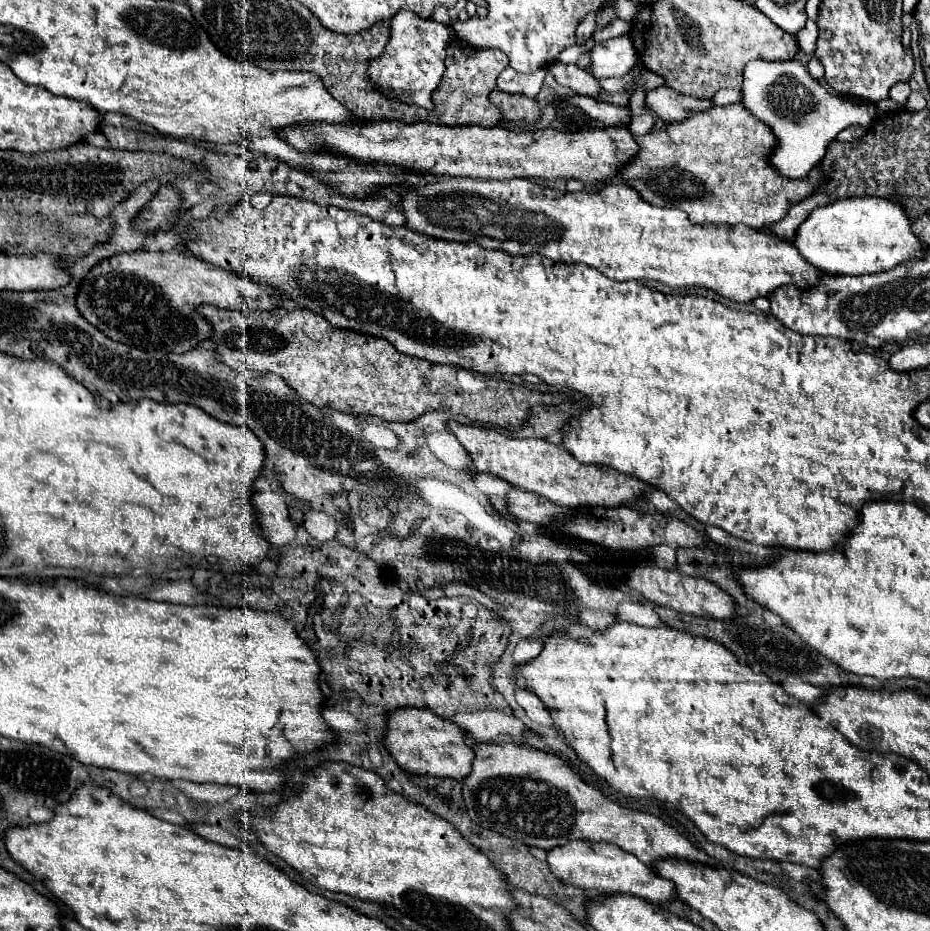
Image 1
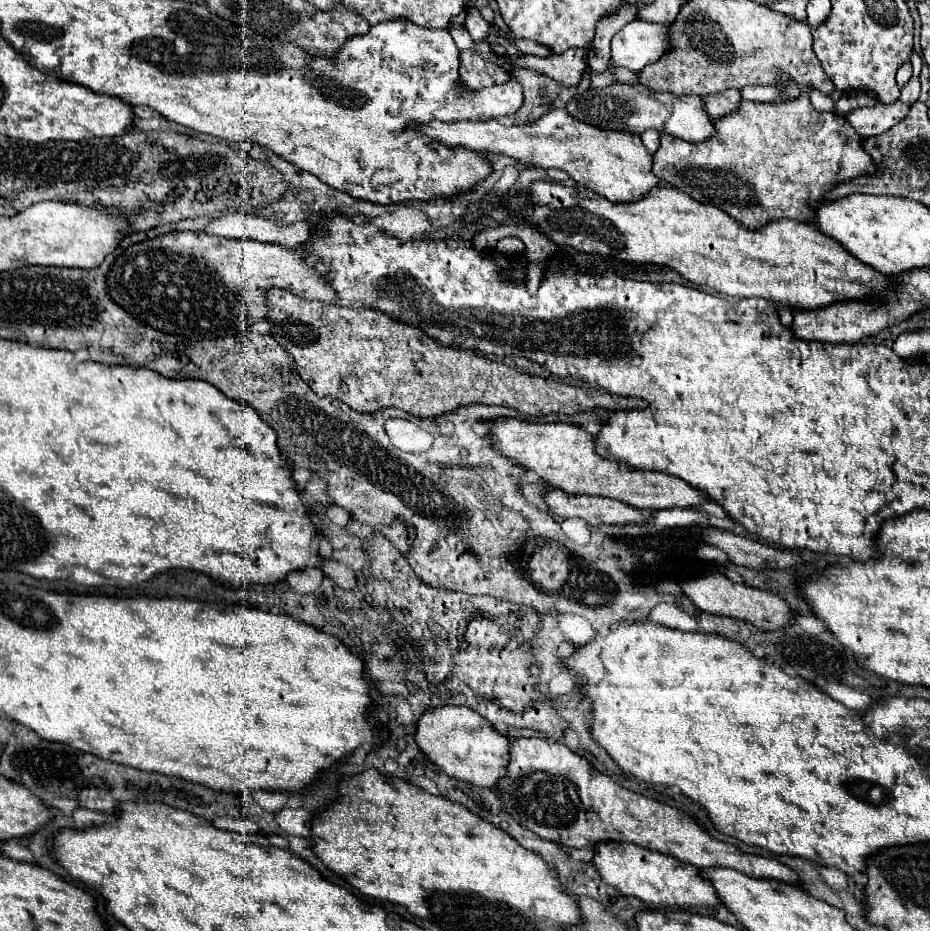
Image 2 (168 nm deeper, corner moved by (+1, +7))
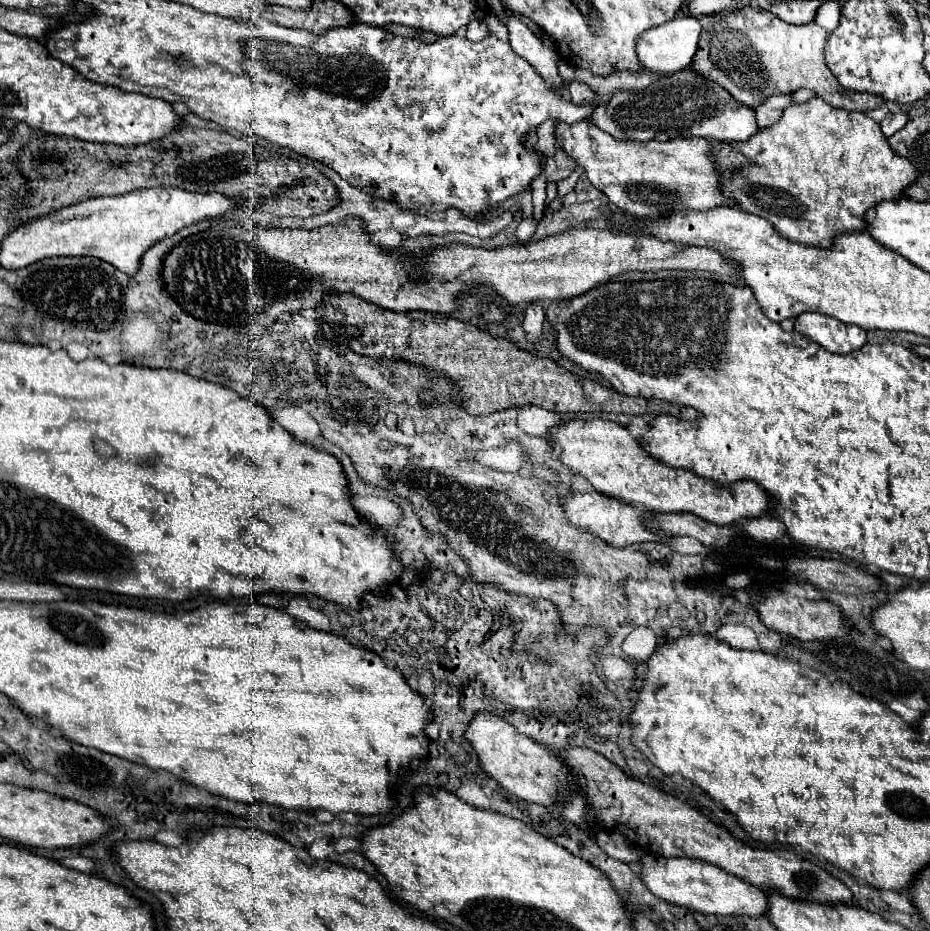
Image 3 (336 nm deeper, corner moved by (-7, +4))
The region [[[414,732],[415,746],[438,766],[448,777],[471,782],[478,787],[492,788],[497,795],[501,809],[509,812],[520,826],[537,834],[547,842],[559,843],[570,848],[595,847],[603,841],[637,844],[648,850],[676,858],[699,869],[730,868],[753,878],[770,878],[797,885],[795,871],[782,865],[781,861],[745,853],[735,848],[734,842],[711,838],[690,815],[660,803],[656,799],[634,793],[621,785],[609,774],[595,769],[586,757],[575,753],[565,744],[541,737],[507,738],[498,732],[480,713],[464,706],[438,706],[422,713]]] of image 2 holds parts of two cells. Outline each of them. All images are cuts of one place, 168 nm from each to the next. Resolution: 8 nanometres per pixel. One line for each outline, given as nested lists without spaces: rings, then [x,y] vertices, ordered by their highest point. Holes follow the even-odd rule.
[[[438,706],[422,713],[414,732],[415,746],[448,777],[492,788],[505,775],[509,738],[498,732],[480,713],[464,706]]]
[[[542,736],[509,738],[509,762],[506,772],[492,789],[501,803],[501,809],[509,812],[520,826],[547,842],[577,849],[595,847],[603,841],[626,842],[655,850],[699,869],[730,868],[753,878],[770,878],[792,885],[798,884],[797,873],[782,865],[780,860],[745,853],[735,848],[732,841],[711,838],[687,813],[622,787],[612,776],[595,769],[586,757],[575,753],[563,743],[546,740]]]

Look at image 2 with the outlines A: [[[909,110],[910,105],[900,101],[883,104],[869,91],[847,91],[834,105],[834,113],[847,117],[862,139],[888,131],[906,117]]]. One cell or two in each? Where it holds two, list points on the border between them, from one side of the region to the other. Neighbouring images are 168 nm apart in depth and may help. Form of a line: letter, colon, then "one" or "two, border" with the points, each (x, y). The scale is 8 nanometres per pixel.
A: two, border (878, 102), (870, 106), (857, 107), (847, 117)

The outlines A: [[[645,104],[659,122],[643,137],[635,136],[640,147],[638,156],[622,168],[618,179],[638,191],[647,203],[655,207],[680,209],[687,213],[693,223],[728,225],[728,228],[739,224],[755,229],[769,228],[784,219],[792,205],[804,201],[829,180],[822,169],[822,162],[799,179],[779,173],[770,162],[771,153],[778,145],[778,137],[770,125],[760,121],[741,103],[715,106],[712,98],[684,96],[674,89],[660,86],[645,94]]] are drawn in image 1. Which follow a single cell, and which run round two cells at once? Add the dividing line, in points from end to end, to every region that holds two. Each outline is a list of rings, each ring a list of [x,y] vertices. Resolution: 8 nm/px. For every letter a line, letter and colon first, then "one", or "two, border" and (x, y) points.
A: two, border (716, 106), (708, 111), (694, 112), (682, 121), (659, 122)

